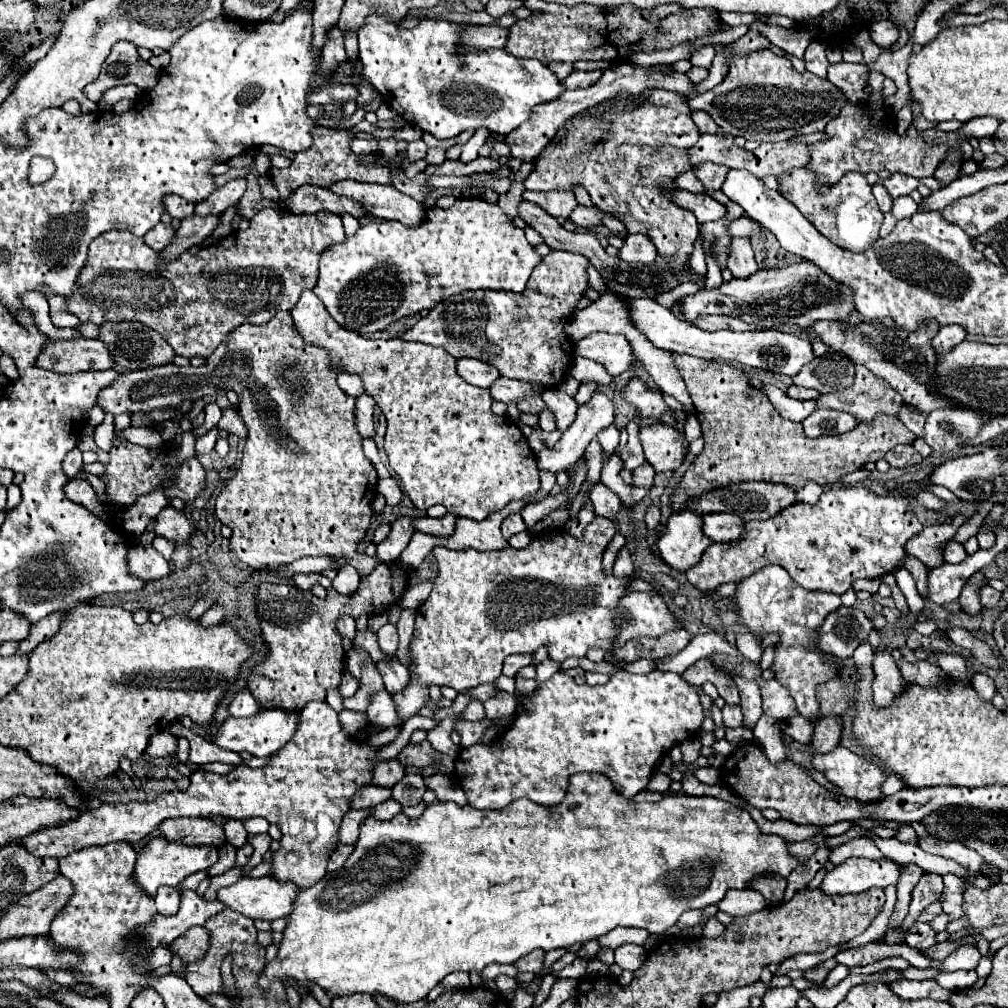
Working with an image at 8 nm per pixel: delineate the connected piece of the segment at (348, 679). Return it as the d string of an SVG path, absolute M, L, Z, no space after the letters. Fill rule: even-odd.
M343 673L343 681L339 685L339 691L343 697L353 697L355 691L359 689L359 681L351 673Z

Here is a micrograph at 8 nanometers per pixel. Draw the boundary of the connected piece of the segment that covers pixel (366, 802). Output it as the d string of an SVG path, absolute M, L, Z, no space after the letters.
M367 785L365 789L357 789L353 801L351 801L351 809L369 809L375 807L383 801L387 801L391 797L391 789L385 787L375 787L375 785Z

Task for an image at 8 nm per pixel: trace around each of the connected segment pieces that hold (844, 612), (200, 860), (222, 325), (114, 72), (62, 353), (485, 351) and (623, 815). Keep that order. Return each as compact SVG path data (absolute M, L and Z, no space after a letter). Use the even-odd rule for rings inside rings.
M841 605L837 611L829 613L821 625L819 647L835 657L851 657L855 647L869 643L869 633L873 631L871 619L855 609Z
M151 839L139 853L137 853L137 863L133 869L133 881L149 895L155 897L157 889L161 885L177 887L187 875L205 871L217 861L217 849L215 847L193 847L193 845L183 845L183 843L173 843L167 839Z
M261 209L245 231L233 231L199 255L187 251L177 261L165 265L151 247L145 247L143 239L129 235L129 231L107 231L89 245L87 267L81 271L77 295L73 295L67 305L83 323L105 325L137 321L157 331L177 355L187 359L195 355L209 357L233 327L241 323L267 323L277 311L291 311L299 295L305 289L313 289L317 283L319 253L343 239L343 223L335 213L317 211L309 215L291 215L277 209Z
M119 41L113 45L107 61L101 67L101 75L89 83L83 93L91 101L99 101L101 95L117 85L133 83L143 91L151 91L159 81L159 71L143 61L137 47L129 41Z
M99 339L51 341L51 347L45 347L45 351L41 351L37 365L57 373L103 371L115 365L115 357Z
M551 251L533 269L523 293L491 291L491 289L465 291L457 297L449 297L437 303L427 317L419 319L415 327L403 331L399 337L403 341L419 341L419 343L443 347L455 359L463 359L463 357L481 359L497 367L501 375L509 379L533 381L533 383L541 383L543 387L557 387L557 383L563 379L562 370L559 369L567 369L573 357L573 347L563 333L563 325L565 319L569 319L569 315L575 313L583 291L589 287L589 273L587 273L589 265L591 261L585 255L577 255L569 251Z
M577 773L569 781L569 795L557 807L541 807L529 799L517 799L503 809L479 811L471 805L441 803L435 801L427 805L419 819L407 819L403 813L389 821L377 821L367 817L361 823L359 841L355 851L345 861L345 865L333 873L327 873L317 885L303 889L293 907L291 921L283 931L283 941L279 955L273 963L267 963L263 971L263 985L273 979L285 981L285 977L297 979L307 987L307 981L315 981L331 995L351 995L351 993L383 993L389 999L401 1003L413 1003L423 999L435 985L443 981L445 975L455 971L481 971L491 963L515 963L533 949L559 949L571 947L575 943L587 943L609 933L613 927L641 927L653 935L665 935L669 927L689 909L705 909L707 905L719 903L729 889L747 889L751 881L765 875L787 877L799 861L789 853L789 843L779 835L767 835L751 819L751 815L741 807L727 809L727 801L715 797L691 797L691 795L665 795L659 803L637 803L629 801L613 789L609 779L601 773Z

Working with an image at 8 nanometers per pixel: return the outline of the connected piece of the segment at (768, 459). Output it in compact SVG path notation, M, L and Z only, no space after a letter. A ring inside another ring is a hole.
M673 353L673 359L679 367L679 373L687 385L687 391L693 399L697 419L703 427L703 439L705 449L695 457L695 461L689 465L689 469L683 475L683 481L679 489L673 495L673 511L683 511L685 503L697 493L707 491L711 487L723 487L725 483L739 483L739 481L769 481L769 483L783 483L793 489L801 489L807 481L815 481L819 485L833 485L839 481L841 475L861 469L867 461L879 461L885 457L889 449L895 445L911 445L915 441L915 433L911 433L897 417L889 415L877 415L873 423L859 423L853 431L847 431L843 435L821 435L817 439L811 439L803 433L801 423L793 423L789 419L783 419L775 407L765 399L765 393L745 379L743 371L739 367L733 367L729 363L717 363L701 357L691 355L679 355Z

